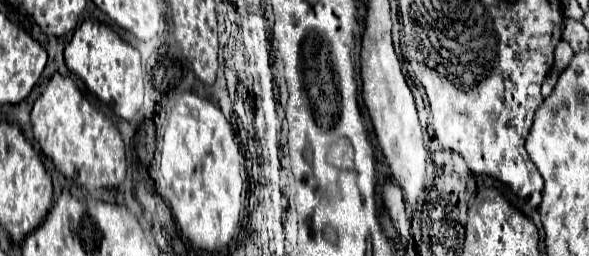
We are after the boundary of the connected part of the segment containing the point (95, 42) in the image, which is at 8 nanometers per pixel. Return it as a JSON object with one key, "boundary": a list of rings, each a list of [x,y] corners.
{"boundary":[[[85,20],[75,30],[71,42],[65,46],[65,64],[87,84],[93,94],[97,94],[103,104],[111,106],[113,112],[123,120],[131,120],[141,108],[145,94],[145,78],[139,50],[123,42],[119,34],[105,24],[97,20]]]}

